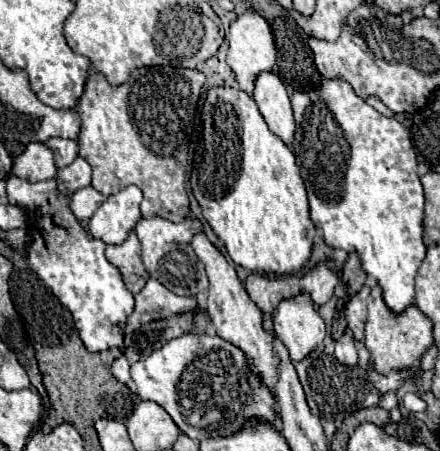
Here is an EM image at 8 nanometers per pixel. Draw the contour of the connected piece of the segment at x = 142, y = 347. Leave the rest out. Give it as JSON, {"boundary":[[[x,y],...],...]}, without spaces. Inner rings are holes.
{"boundary":[[[195,308],[193,312],[183,312],[183,314],[177,314],[177,316],[169,316],[165,320],[153,320],[153,322],[141,326],[141,330],[135,330],[133,336],[131,336],[131,344],[125,348],[123,356],[117,358],[111,366],[111,372],[115,374],[115,378],[119,382],[131,386],[129,366],[133,362],[149,356],[153,350],[161,348],[169,340],[191,332],[197,314],[199,314],[199,308]]]}

